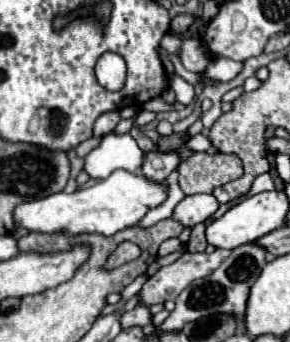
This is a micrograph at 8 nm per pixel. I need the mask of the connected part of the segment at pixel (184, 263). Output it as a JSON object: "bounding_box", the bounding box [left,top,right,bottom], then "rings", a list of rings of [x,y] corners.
{"bounding_box":[141,250,229,306],"rings":[[[215,250],[213,254],[191,254],[185,252],[177,262],[159,268],[141,288],[143,306],[163,304],[167,300],[175,300],[193,280],[209,276],[219,264],[229,256],[229,250]]]}

